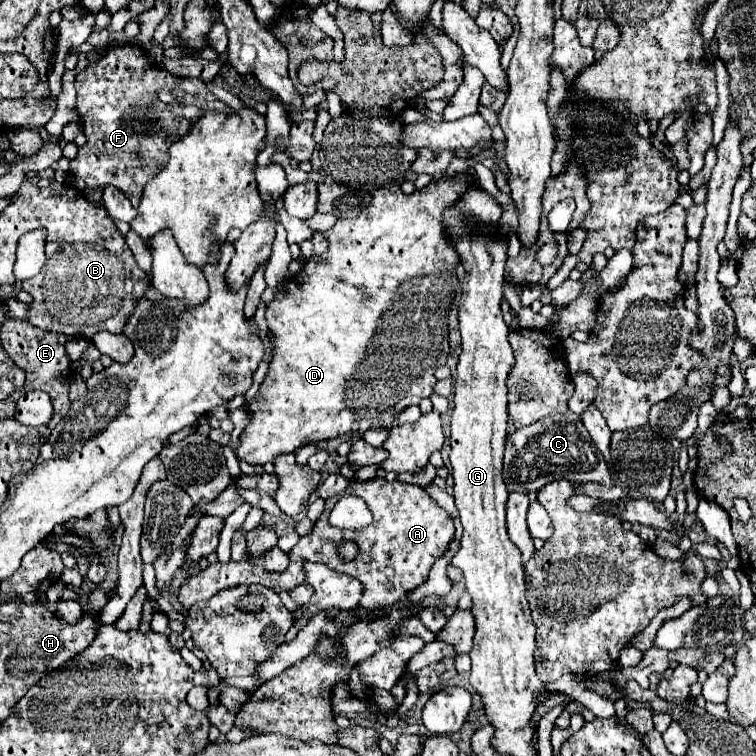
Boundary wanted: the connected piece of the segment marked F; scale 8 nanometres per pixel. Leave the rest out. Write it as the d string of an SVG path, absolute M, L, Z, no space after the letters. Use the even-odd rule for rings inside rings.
M138 44L108 46L108 50L104 50L98 62L92 62L82 74L76 76L76 92L78 92L76 108L80 112L80 120L82 120L88 142L78 148L78 156L70 162L70 172L76 178L84 180L88 188L100 188L106 184L116 186L118 190L126 194L126 198L132 202L134 208L140 206L146 182L166 166L170 158L168 154L170 146L188 134L190 124L206 110L218 110L218 112L230 110L226 104L216 100L216 96L204 86L202 80L192 78L192 76L182 78L182 76L162 70L150 58L148 50ZM160 88L168 88L174 94L172 104L160 102L158 98Z

